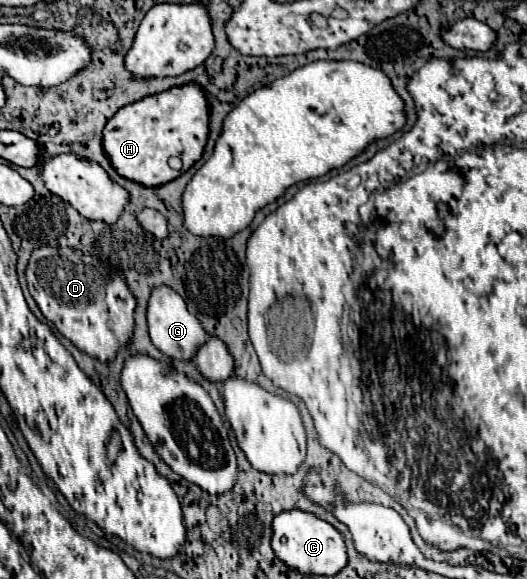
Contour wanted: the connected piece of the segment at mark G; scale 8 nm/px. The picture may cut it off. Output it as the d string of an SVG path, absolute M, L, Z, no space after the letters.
M157 287L151 297L149 297L149 303L147 303L147 327L149 327L149 337L153 341L153 345L169 355L171 359L193 359L197 347L201 343L205 343L207 339L207 333L203 331L201 323L197 321L197 317L193 317L189 311L187 311L187 305L185 301L169 287Z

